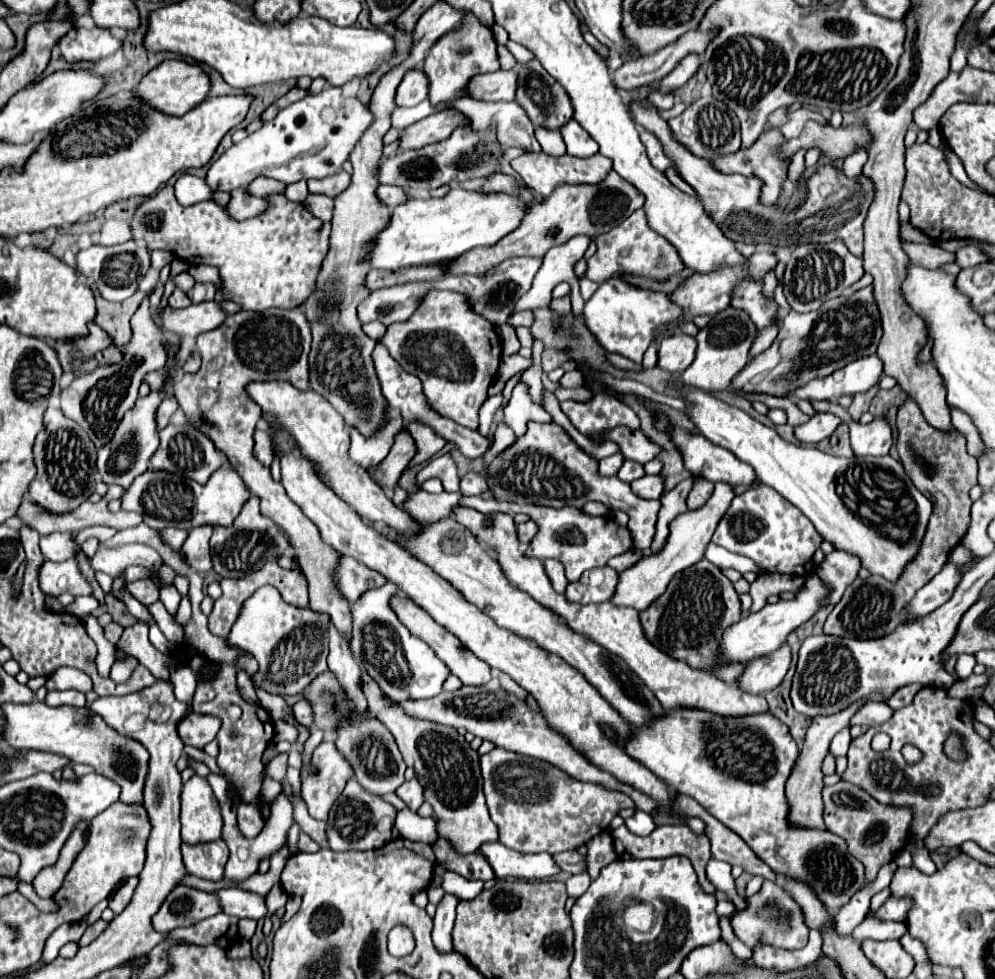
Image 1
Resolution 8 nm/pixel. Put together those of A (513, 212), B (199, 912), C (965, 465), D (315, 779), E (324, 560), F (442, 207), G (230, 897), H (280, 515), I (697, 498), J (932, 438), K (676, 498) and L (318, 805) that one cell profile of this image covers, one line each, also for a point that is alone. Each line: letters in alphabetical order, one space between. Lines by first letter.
A F
B
C J
D L
E H
G
I
K

